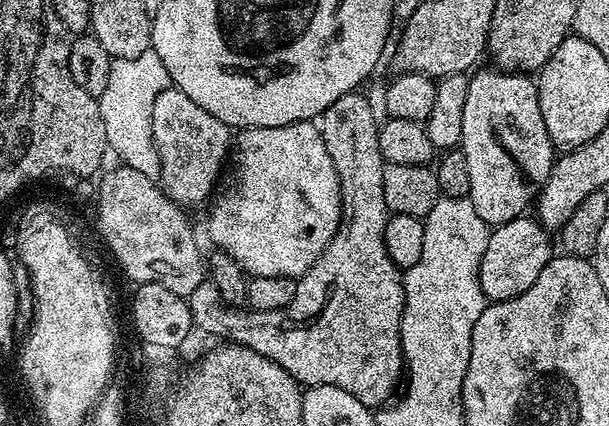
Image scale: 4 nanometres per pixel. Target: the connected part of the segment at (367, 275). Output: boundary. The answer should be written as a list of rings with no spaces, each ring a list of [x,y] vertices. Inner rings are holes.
[[[357,90],[342,94],[338,102],[331,104],[318,117],[322,142],[326,142],[330,162],[334,162],[334,170],[340,176],[340,229],[310,271],[296,280],[296,293],[289,304],[269,312],[254,312],[247,306],[235,308],[232,304],[223,304],[220,301],[220,288],[212,278],[205,278],[186,299],[192,323],[199,331],[201,328],[206,335],[217,336],[217,341],[241,344],[270,358],[282,366],[282,370],[289,372],[301,386],[336,386],[338,390],[354,394],[358,402],[376,410],[387,405],[397,395],[406,372],[400,337],[404,282],[401,269],[386,254],[384,231],[390,215],[384,197],[386,161],[378,146],[380,124],[372,113],[371,102],[362,93]]]

